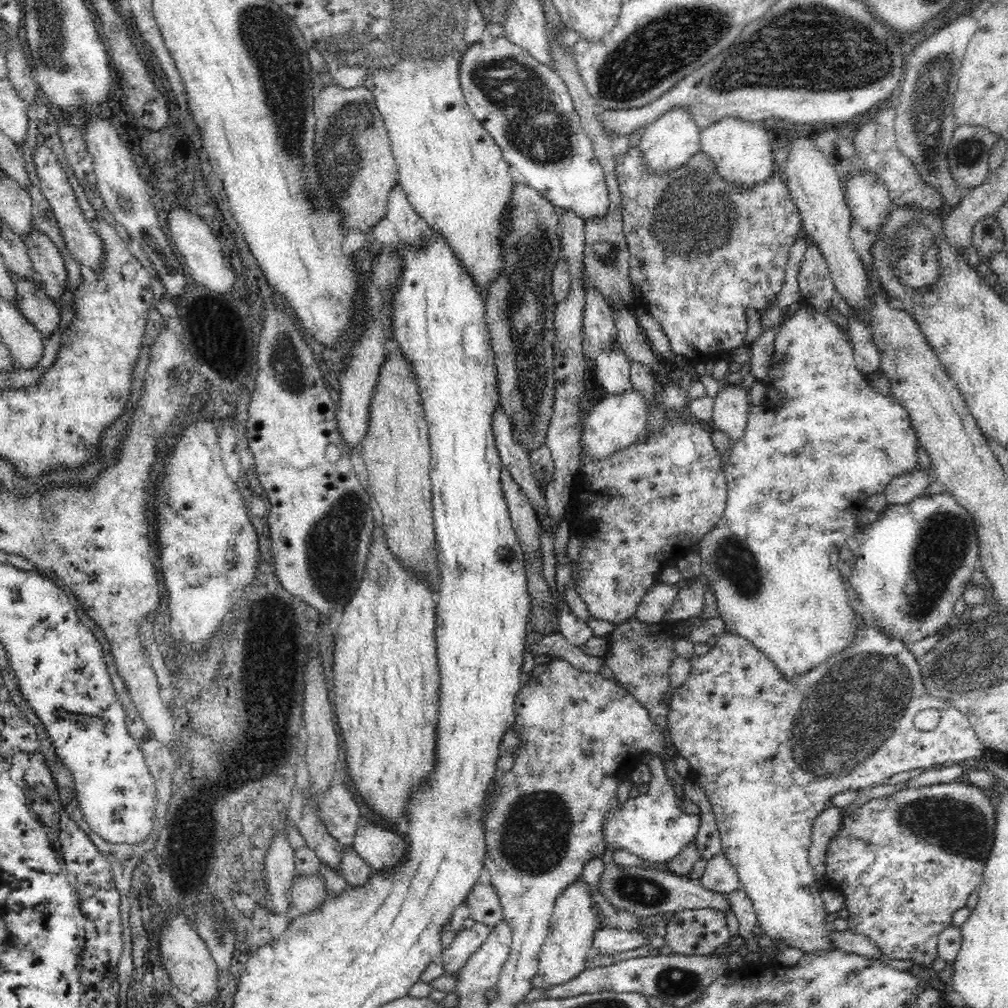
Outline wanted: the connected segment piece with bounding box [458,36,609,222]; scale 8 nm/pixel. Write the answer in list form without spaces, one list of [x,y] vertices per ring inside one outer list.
[[[506,36],[500,38],[484,38],[478,40],[474,46],[470,46],[460,60],[460,68],[458,68],[458,78],[460,79],[460,86],[464,94],[465,102],[472,112],[472,115],[480,122],[480,125],[492,136],[496,144],[502,148],[502,155],[504,160],[510,164],[511,174],[517,182],[524,182],[528,186],[537,190],[544,198],[547,198],[553,206],[559,210],[567,210],[579,216],[585,222],[588,220],[600,220],[608,214],[608,189],[606,184],[606,177],[604,177],[604,170],[596,159],[593,151],[593,143],[587,138],[587,133],[582,127],[580,116],[576,112],[571,95],[565,80],[559,75],[559,72],[552,67],[540,63],[538,59],[530,56],[530,53],[508,40]]]

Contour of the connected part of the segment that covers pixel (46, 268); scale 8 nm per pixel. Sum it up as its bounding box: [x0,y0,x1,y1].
[23,229,68,304]

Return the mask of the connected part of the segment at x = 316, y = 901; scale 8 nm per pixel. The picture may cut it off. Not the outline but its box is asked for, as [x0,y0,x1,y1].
[289,875,327,914]

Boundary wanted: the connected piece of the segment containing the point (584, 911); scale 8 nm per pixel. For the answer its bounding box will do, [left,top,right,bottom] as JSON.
[537,879,595,986]

